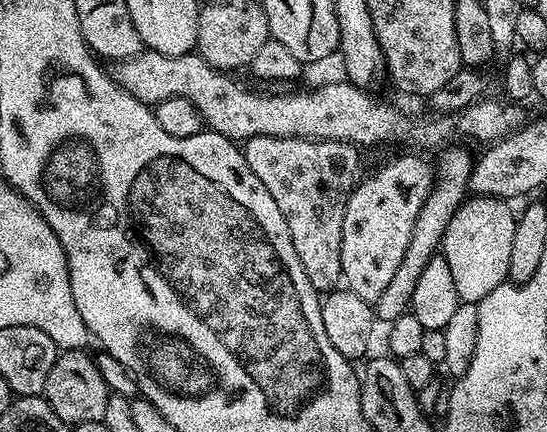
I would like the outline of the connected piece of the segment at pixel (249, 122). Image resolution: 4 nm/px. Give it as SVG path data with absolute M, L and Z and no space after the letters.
M141 49L138 56L127 58L124 62L117 62L114 66L114 77L120 86L130 92L138 100L142 100L150 107L155 107L157 102L171 98L185 98L198 108L203 125L210 130L216 130L222 136L233 140L247 140L254 136L278 136L279 138L315 138L317 140L338 140L350 142L357 148L364 146L380 146L383 142L401 142L404 146L417 146L420 150L439 151L447 148L457 139L468 142L484 142L491 144L507 138L513 130L525 121L526 116L516 106L508 102L488 102L481 100L468 106L456 114L433 113L432 118L424 114L403 114L396 106L375 98L363 86L354 86L347 80L341 82L328 82L317 90L304 90L301 94L255 94L244 86L235 82L231 73L215 70L198 53L183 54L182 56L162 56L162 52Z

